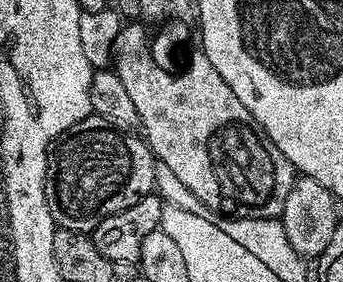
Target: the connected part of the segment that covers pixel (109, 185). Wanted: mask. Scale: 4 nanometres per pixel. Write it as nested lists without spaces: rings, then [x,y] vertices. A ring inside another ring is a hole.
[[[86,114],[82,119],[75,120],[72,127],[66,129],[66,135],[53,145],[46,161],[46,197],[48,210],[58,228],[93,233],[94,227],[104,218],[136,206],[136,202],[155,191],[156,157],[150,151],[150,145],[137,135],[122,137],[117,131],[121,132],[105,117]]]

